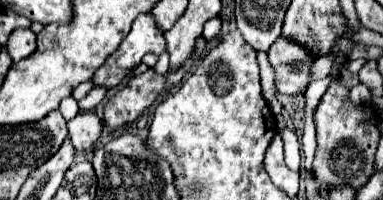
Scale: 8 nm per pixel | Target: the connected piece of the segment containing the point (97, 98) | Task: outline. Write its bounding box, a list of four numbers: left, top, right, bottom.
[79,88,107,112]

